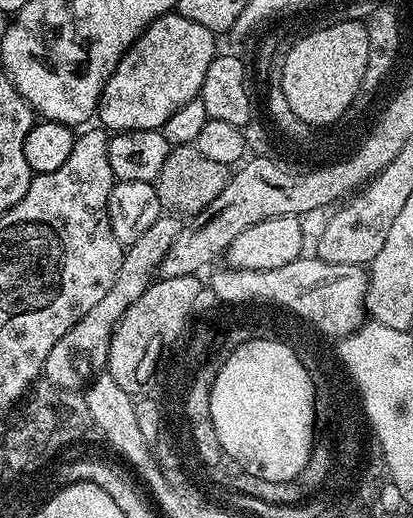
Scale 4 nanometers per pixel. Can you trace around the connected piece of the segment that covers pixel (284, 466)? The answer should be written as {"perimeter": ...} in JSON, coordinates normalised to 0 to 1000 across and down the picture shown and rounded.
{"perimeter":[[[663,651],[605,654],[605,670],[571,674],[567,687],[542,697],[508,759],[511,817],[538,861],[540,880],[579,894],[576,902],[588,911],[613,917],[617,927],[634,931],[637,925],[646,936],[700,931],[690,919],[719,913],[746,867],[746,778],[736,764],[743,747],[741,730],[717,697],[707,697],[700,662]]]}

